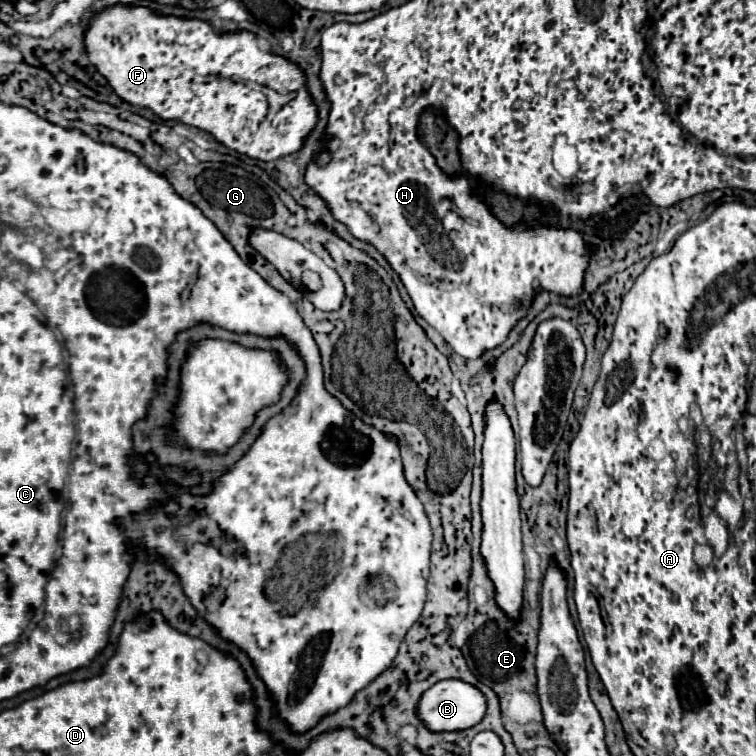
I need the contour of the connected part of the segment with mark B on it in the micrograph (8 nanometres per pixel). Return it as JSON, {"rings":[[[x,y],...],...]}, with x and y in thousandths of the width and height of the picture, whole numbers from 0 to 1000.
{"rings":[[[583,899],[560,915],[552,934],[552,950],[570,968],[599,968],[623,963],[631,955],[636,955],[636,950],[642,947],[642,937],[644,937],[642,921],[628,907],[610,899]]]}

